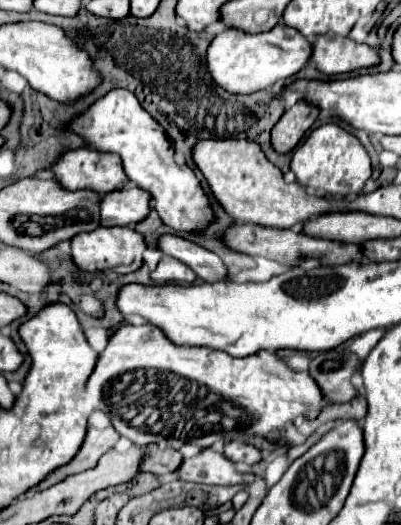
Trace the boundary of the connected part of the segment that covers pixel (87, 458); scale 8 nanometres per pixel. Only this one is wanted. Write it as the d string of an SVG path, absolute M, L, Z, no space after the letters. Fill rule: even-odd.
M89 427L87 435L85 435L85 443L81 445L81 451L65 467L57 467L57 471L53 471L53 475L47 475L37 487L31 487L25 495L43 491L45 487L51 487L53 483L59 483L61 479L65 479L69 475L75 475L75 473L81 473L85 469L95 467L99 457L103 453L107 453L109 449L113 449L117 439L119 439L119 435L117 435L117 431L113 427L107 427L107 429Z

